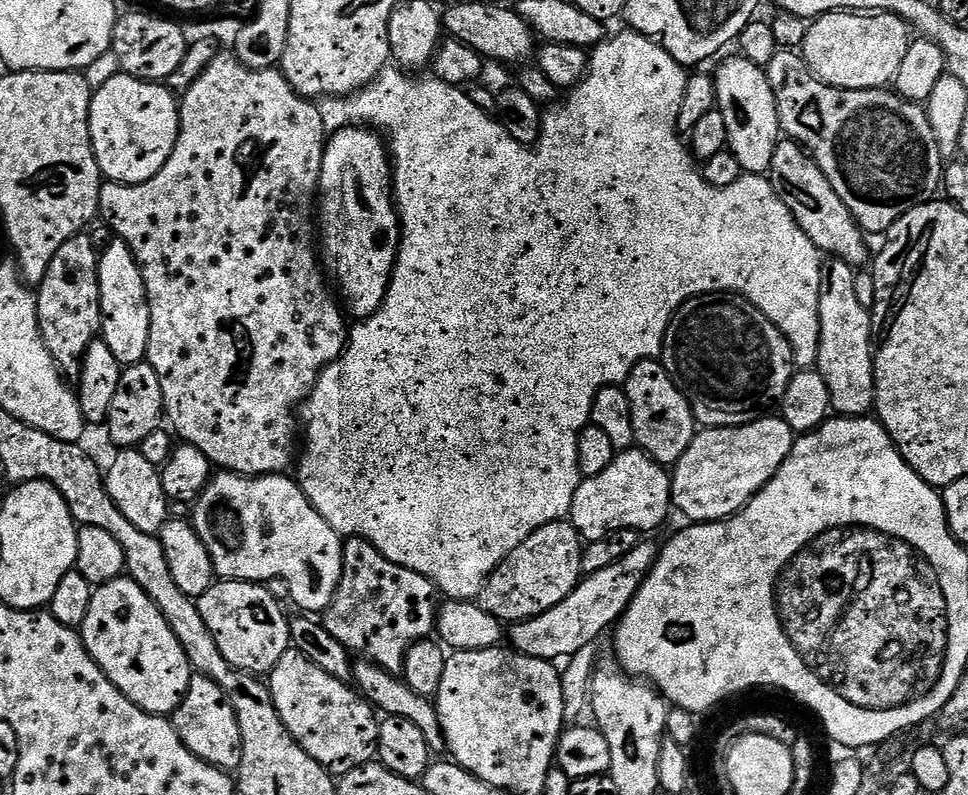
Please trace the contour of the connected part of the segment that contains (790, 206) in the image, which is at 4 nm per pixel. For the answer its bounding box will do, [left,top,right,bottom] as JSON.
[770,138,869,266]

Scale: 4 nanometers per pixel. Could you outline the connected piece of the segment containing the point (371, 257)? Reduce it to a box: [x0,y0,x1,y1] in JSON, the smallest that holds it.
[318,126,400,321]

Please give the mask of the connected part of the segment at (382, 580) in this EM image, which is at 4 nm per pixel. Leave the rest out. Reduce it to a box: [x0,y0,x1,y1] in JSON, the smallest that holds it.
[322,536,438,674]

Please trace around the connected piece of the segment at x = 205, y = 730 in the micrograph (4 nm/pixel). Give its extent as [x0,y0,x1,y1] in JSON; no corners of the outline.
[170,675,244,774]

